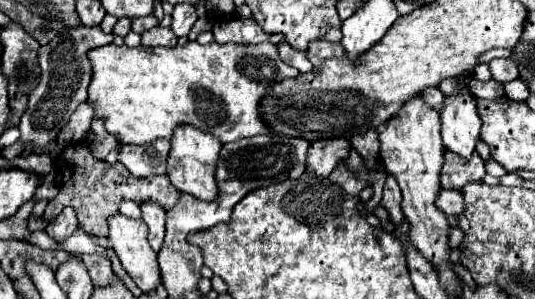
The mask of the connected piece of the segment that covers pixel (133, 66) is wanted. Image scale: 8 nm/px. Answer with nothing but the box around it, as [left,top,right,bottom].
[88,41,298,145]

